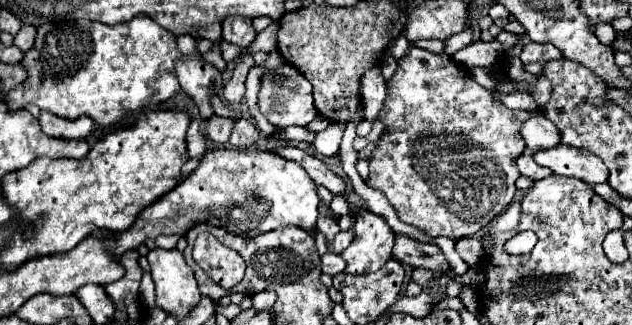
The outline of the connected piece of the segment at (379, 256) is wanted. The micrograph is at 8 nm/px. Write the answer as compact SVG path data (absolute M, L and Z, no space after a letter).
M351 209L351 213L355 215L355 241L341 253L341 257L347 261L345 271L347 273L373 273L377 269L381 269L381 265L385 265L391 259L391 249L393 249L393 237L395 233L391 231L391 227L387 225L387 221L371 211L355 211Z

